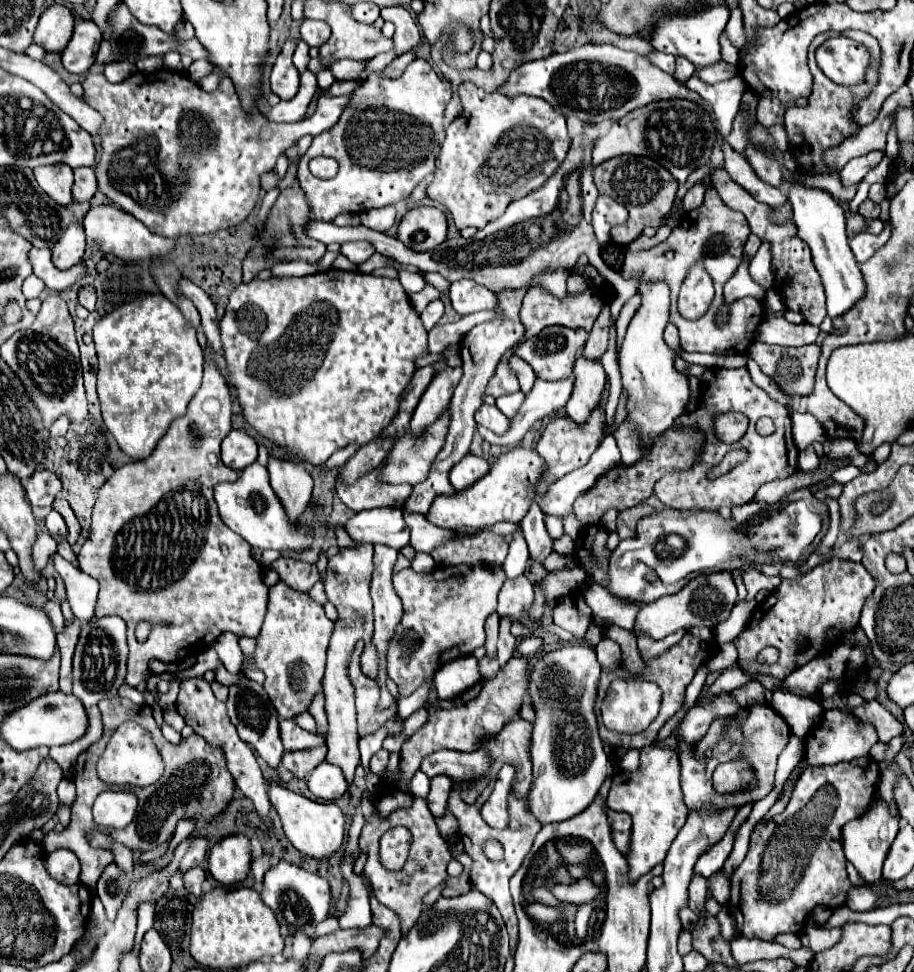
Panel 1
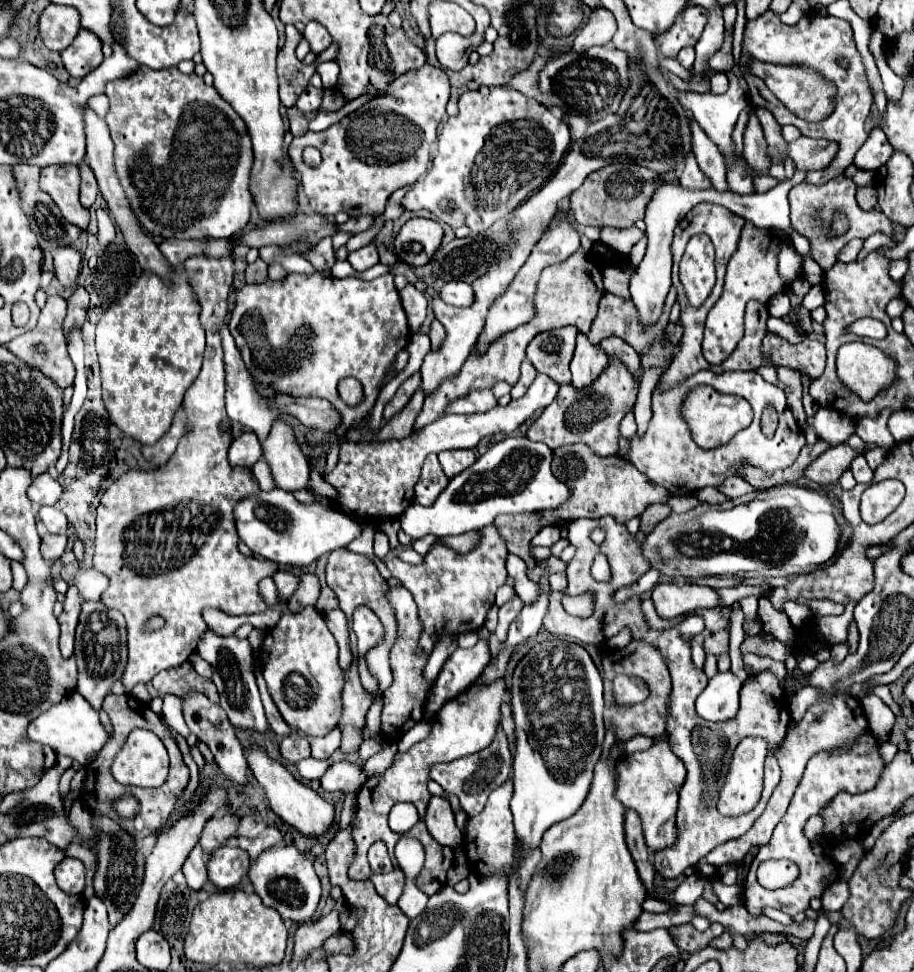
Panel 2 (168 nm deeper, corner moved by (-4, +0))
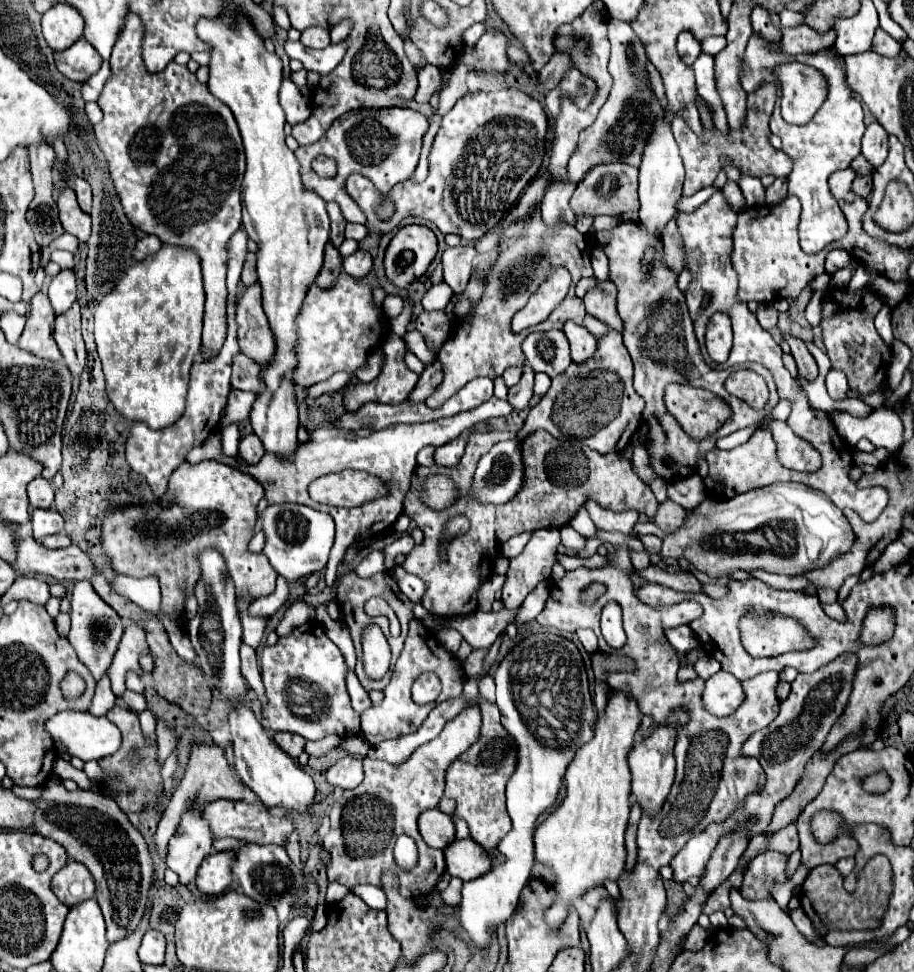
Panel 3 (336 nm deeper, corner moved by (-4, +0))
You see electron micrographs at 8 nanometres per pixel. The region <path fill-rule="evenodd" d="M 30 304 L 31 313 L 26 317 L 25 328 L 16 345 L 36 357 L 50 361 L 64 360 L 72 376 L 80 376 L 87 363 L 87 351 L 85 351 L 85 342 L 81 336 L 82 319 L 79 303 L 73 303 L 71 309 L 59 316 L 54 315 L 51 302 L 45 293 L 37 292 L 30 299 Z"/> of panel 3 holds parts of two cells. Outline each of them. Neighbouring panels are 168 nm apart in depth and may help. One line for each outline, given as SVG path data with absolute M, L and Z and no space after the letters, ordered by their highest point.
M37 292L30 299L31 313L26 317L26 325L16 344L19 348L50 361L62 360L57 343L54 340L56 315L45 293Z
M76 302L66 313L56 316L54 323L54 340L62 360L74 377L81 375L87 363L87 351L81 336L81 320L80 305Z

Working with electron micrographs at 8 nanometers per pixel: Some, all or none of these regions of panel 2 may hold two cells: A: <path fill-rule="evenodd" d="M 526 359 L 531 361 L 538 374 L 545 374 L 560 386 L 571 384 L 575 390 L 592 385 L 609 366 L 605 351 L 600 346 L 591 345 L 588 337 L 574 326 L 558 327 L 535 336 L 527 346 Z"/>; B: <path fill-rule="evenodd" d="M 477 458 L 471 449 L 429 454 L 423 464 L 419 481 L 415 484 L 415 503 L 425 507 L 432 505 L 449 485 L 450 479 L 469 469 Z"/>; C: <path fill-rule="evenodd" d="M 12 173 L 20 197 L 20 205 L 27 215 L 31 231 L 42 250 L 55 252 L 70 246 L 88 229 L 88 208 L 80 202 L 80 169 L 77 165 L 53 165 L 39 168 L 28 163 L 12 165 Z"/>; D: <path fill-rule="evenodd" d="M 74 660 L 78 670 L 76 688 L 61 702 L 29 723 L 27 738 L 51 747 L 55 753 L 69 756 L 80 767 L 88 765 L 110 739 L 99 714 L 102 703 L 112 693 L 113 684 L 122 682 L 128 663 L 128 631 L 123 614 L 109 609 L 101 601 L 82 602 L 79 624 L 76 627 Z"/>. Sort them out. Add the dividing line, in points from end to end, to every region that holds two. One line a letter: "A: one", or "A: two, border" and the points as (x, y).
A: two, border (578, 332), (569, 364), (571, 373), (570, 383)
B: two, border (438, 454), (437, 458), (440, 467), (449, 480)
C: two, border (42, 168), (39, 172), (39, 186), (50, 197), (68, 222), (84, 229)
D: two, border (74, 690), (85, 700), (97, 712)

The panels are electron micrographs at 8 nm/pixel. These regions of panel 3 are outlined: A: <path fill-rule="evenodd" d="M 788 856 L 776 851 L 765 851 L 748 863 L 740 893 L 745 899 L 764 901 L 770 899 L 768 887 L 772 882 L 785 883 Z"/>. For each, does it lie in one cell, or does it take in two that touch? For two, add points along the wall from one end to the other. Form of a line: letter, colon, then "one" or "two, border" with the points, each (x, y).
A: one

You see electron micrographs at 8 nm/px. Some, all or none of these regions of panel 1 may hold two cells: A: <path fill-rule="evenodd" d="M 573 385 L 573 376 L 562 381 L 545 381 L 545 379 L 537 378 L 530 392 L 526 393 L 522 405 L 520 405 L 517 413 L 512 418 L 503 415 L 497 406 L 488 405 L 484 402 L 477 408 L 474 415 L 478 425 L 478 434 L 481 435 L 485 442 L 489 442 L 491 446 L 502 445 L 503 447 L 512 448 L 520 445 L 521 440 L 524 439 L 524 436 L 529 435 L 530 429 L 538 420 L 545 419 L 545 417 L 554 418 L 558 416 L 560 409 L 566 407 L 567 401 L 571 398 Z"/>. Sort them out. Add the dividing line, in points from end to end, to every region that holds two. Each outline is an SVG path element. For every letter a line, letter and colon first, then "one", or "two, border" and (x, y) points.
A: two, border (510, 418), (508, 428), (502, 433), (496, 433), (481, 425), (478, 426)

